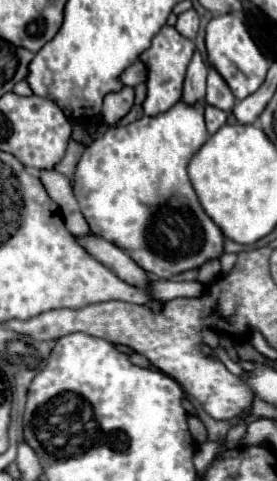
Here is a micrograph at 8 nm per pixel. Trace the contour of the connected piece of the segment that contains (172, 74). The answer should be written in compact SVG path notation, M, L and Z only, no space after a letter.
M163 26L151 40L151 46L139 54L139 60L147 66L147 98L143 102L145 114L153 116L157 112L165 112L175 102L181 100L181 88L185 78L185 68L193 56L195 42L181 36L173 26Z

